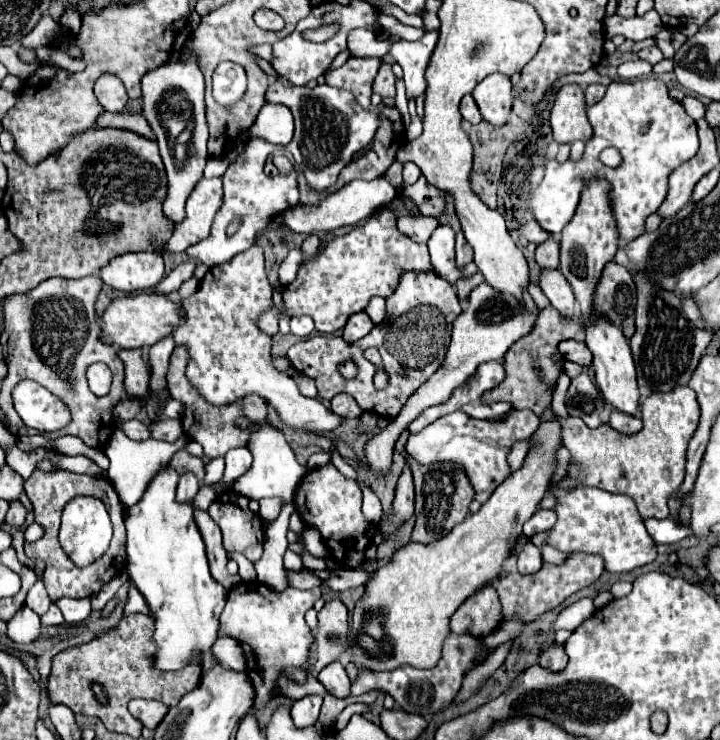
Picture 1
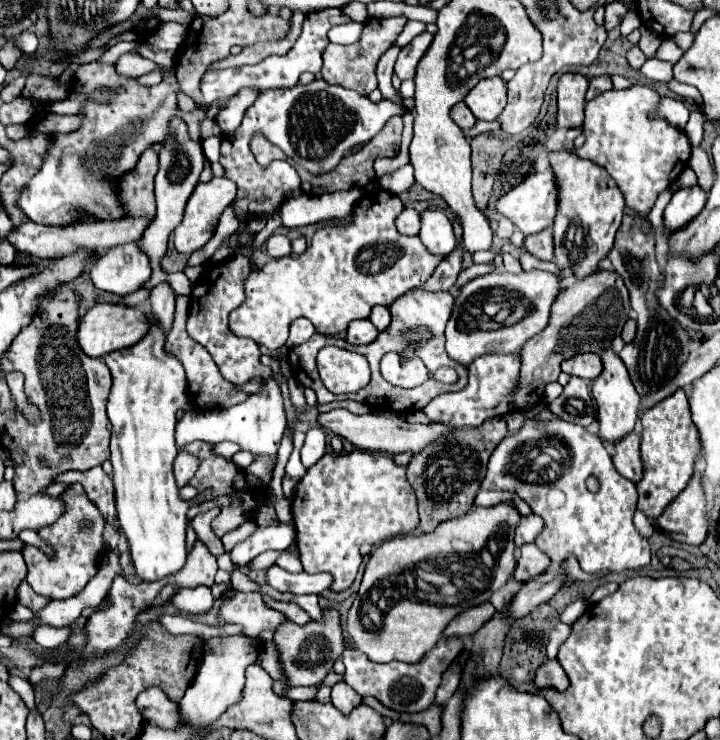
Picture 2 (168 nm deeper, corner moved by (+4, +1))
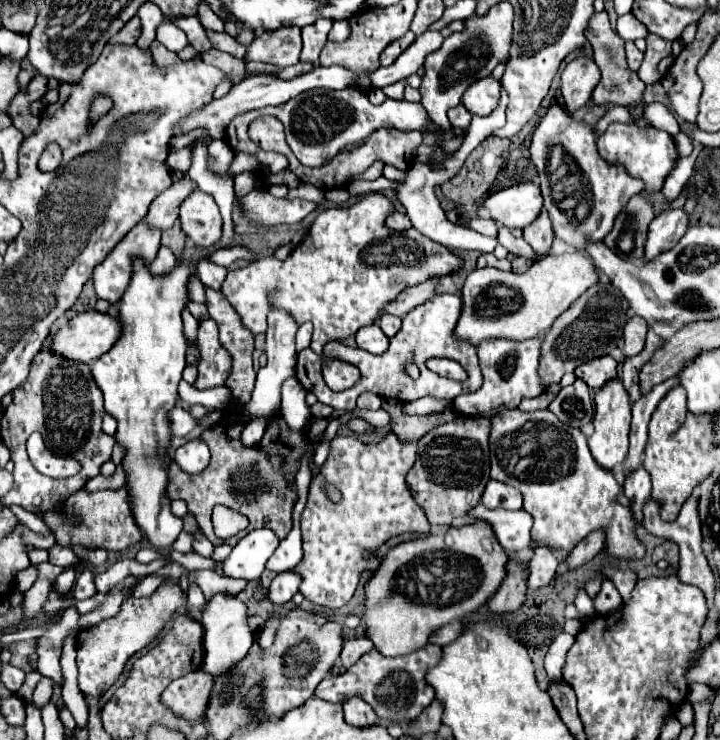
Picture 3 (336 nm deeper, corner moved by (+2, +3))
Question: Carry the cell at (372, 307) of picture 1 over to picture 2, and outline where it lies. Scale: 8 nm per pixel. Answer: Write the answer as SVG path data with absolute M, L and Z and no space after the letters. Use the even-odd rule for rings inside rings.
M375 306L375 308L371 310L369 320L375 324L375 328L377 328L377 330L385 330L385 328L389 326L389 322L391 322L389 308L387 308L387 306Z

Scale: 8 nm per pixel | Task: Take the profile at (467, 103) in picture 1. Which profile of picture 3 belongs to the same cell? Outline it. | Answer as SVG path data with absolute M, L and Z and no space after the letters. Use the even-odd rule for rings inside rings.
M463 104L451 108L451 110L447 112L447 116L449 116L449 122L451 122L453 128L463 128L463 130L465 130L465 128L469 126L469 122L471 122L471 114L465 110Z

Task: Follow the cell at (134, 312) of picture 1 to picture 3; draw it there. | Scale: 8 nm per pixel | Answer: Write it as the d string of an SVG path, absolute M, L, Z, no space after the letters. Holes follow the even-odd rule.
M95 310L89 312L81 312L77 316L73 316L69 322L65 322L63 326L59 326L49 340L49 350L61 358L73 360L73 362L83 362L83 364L93 364L101 354L105 354L117 334L121 334L121 324L117 322L117 318L109 316L109 314L101 314Z

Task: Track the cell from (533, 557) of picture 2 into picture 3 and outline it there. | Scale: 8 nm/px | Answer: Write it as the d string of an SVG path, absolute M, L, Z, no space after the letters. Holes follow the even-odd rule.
M535 548L535 554L529 562L529 588L537 590L547 586L555 576L557 576L557 566L559 560L549 548Z

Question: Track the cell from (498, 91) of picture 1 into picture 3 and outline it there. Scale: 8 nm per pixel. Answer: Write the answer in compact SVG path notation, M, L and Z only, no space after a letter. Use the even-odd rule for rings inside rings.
M491 76L481 78L465 90L461 104L475 116L489 116L499 102L499 90L501 86L497 80L493 80Z

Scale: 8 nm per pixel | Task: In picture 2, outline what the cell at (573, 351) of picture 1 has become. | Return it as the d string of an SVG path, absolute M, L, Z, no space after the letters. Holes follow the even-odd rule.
M575 354L573 358L567 358L563 360L561 364L561 370L569 376L579 376L579 378L585 378L585 380L593 380L595 376L599 376L603 364L601 364L601 358L597 354Z

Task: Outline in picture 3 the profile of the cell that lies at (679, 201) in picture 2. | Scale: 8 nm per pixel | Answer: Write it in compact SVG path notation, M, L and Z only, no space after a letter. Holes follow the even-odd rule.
M665 210L663 214L659 214L649 224L647 242L643 246L643 260L649 262L657 254L671 250L681 240L687 228L689 228L689 218L683 210Z

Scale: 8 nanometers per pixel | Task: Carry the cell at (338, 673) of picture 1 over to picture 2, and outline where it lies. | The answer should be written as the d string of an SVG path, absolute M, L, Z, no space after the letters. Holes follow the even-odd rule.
M339 680L333 690L331 690L331 702L335 708L339 708L343 714L351 712L351 708L355 708L355 704L361 704L361 696L343 680Z

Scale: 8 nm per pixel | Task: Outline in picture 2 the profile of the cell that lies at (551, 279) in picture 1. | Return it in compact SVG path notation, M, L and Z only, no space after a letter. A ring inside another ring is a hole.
M523 252L523 256L521 256L521 266L523 266L523 270L547 270L547 272L551 272L551 274L559 274L559 268L553 264L553 262L541 262L539 258L535 258L535 256L531 256L529 252Z

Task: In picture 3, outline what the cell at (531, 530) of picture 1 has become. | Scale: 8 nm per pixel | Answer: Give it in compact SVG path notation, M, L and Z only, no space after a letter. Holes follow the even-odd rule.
M479 504L467 512L467 518L469 524L483 520L493 530L503 550L512 552L510 556L515 562L528 562L532 558L533 550L527 546L531 538L529 532L533 520L529 518L529 514L525 514L525 510L505 510L505 508L489 510L483 504ZM515 550L519 551L515 552Z

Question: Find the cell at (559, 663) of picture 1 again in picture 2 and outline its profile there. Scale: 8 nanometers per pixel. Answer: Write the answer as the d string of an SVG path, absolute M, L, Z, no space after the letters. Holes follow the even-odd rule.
M545 660L537 672L535 672L535 684L539 688L555 688L555 690L565 690L569 686L569 678L559 664L559 660Z

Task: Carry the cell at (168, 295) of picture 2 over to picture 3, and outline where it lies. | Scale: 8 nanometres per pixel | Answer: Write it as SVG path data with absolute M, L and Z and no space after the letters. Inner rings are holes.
M161 246L149 268L153 270L153 274L163 274L165 270L171 270L175 266L175 262L177 262L175 254L167 246Z

